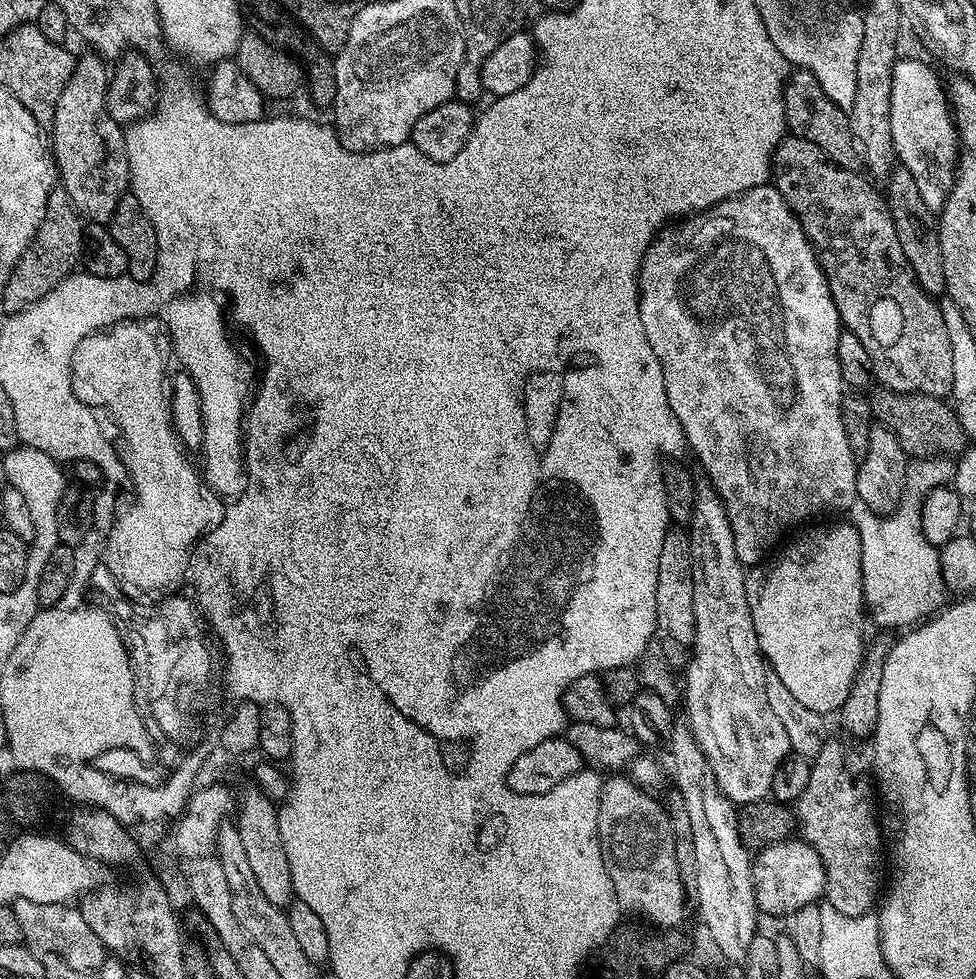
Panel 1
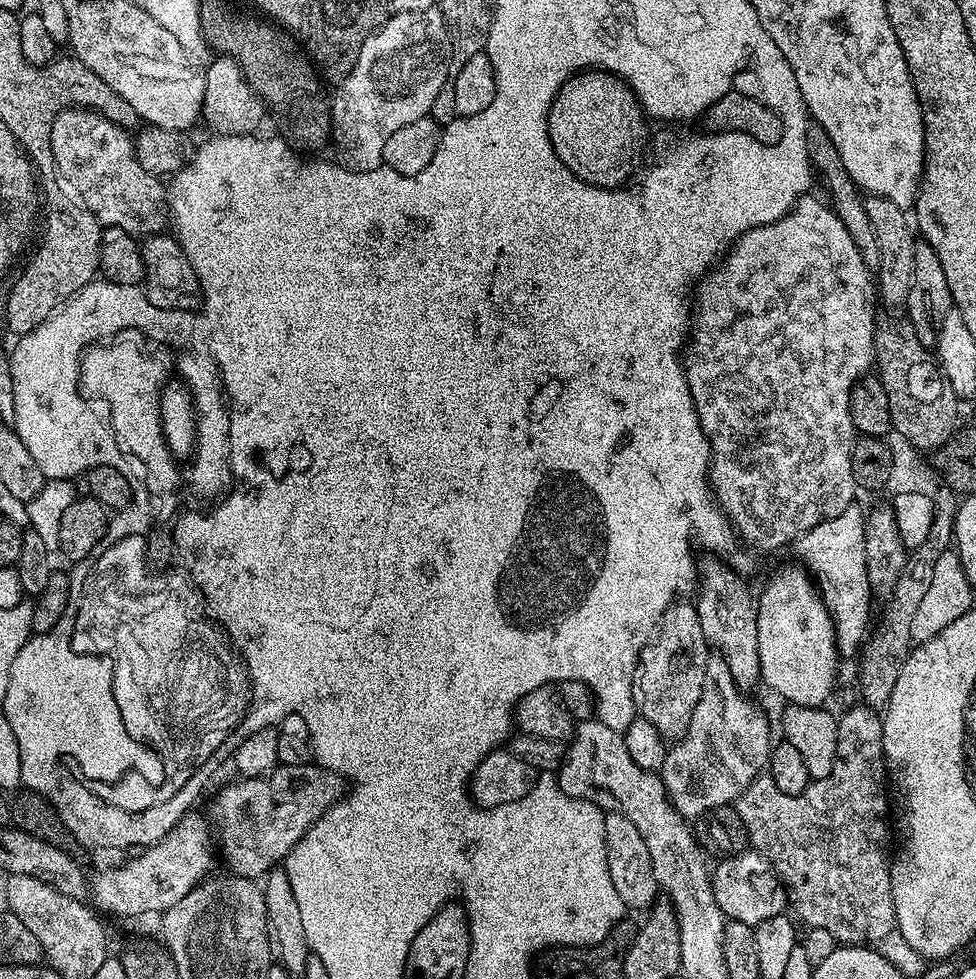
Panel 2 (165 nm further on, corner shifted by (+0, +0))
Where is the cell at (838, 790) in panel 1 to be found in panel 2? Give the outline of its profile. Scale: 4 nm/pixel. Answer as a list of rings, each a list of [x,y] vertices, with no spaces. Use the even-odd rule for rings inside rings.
[[[867,706],[859,707],[860,708],[852,708],[849,712],[839,713],[836,722],[836,729],[838,730],[838,750],[834,758],[834,766],[830,770],[830,774],[826,774],[826,778],[812,780],[808,783],[806,790],[802,794],[791,796],[790,794],[782,794],[782,790],[778,790],[778,786],[774,786],[771,776],[761,774],[757,776],[754,782],[750,782],[750,786],[746,786],[744,793],[734,802],[734,807],[738,818],[742,818],[742,826],[746,826],[749,845],[751,845],[755,851],[759,852],[760,855],[766,857],[768,863],[772,865],[772,869],[776,871],[776,875],[784,881],[791,911],[794,913],[795,919],[799,921],[801,925],[804,923],[804,926],[808,928],[826,930],[826,934],[830,934],[837,942],[844,946],[876,946],[879,945],[882,938],[886,938],[886,934],[890,934],[896,927],[894,894],[892,893],[892,862],[890,859],[890,851],[888,852],[890,792],[886,787],[884,722],[881,713]]]

